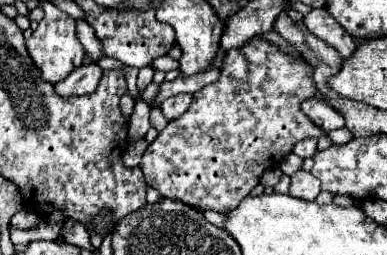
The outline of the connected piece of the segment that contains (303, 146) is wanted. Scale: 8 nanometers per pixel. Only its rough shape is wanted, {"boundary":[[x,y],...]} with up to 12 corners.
{"boundary":[[316,139],[298,141],[294,153],[302,159],[316,153]]}

